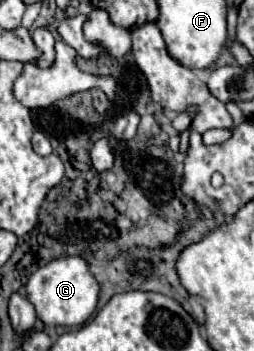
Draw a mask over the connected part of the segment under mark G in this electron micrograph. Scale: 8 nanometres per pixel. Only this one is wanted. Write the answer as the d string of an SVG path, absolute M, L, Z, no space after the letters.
M67 256L57 258L45 264L43 268L37 268L27 286L27 298L35 306L37 316L43 320L45 326L81 326L85 324L91 314L97 308L99 302L99 282L89 272L89 262L81 256Z

